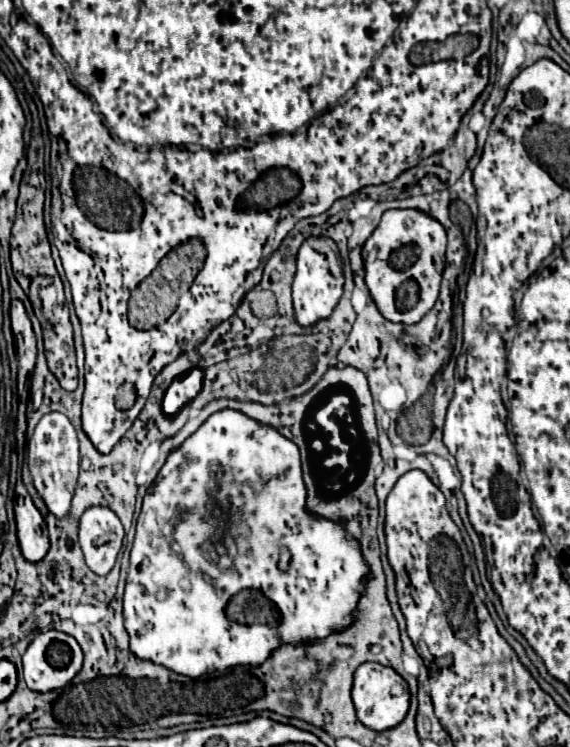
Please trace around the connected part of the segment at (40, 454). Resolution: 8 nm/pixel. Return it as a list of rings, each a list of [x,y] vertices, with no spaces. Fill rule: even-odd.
[[[47,413],[35,427],[35,433],[29,441],[29,471],[35,483],[37,493],[41,495],[41,499],[45,501],[45,505],[49,507],[49,511],[57,517],[67,515],[69,513],[69,505],[71,505],[71,471],[75,471],[75,481],[73,481],[73,489],[77,485],[77,473],[79,473],[79,441],[77,441],[77,433],[75,427],[71,425],[71,421],[63,415],[63,413]],[[59,481],[59,489],[55,487]],[[53,483],[53,487],[51,487]]]

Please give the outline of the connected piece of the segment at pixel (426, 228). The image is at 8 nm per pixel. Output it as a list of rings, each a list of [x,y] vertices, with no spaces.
[[[389,209],[363,247],[365,283],[381,311],[393,323],[413,325],[435,305],[445,269],[445,227],[419,209]]]

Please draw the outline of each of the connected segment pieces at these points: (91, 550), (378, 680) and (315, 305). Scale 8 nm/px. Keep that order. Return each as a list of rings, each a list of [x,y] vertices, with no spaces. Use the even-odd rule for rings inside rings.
[[[91,507],[79,525],[79,543],[87,567],[97,575],[107,575],[123,543],[123,525],[109,507]]]
[[[363,663],[355,671],[355,683],[353,683],[353,703],[357,709],[359,721],[373,729],[373,731],[385,731],[399,725],[407,711],[409,711],[409,683],[391,667],[379,665],[379,663]]]
[[[315,237],[305,239],[299,253],[297,253],[295,281],[293,281],[293,307],[295,307],[295,317],[299,325],[313,325],[319,319],[325,319],[331,315],[333,307],[341,299],[343,294],[344,276],[334,277],[328,268],[327,255],[317,251]]]

